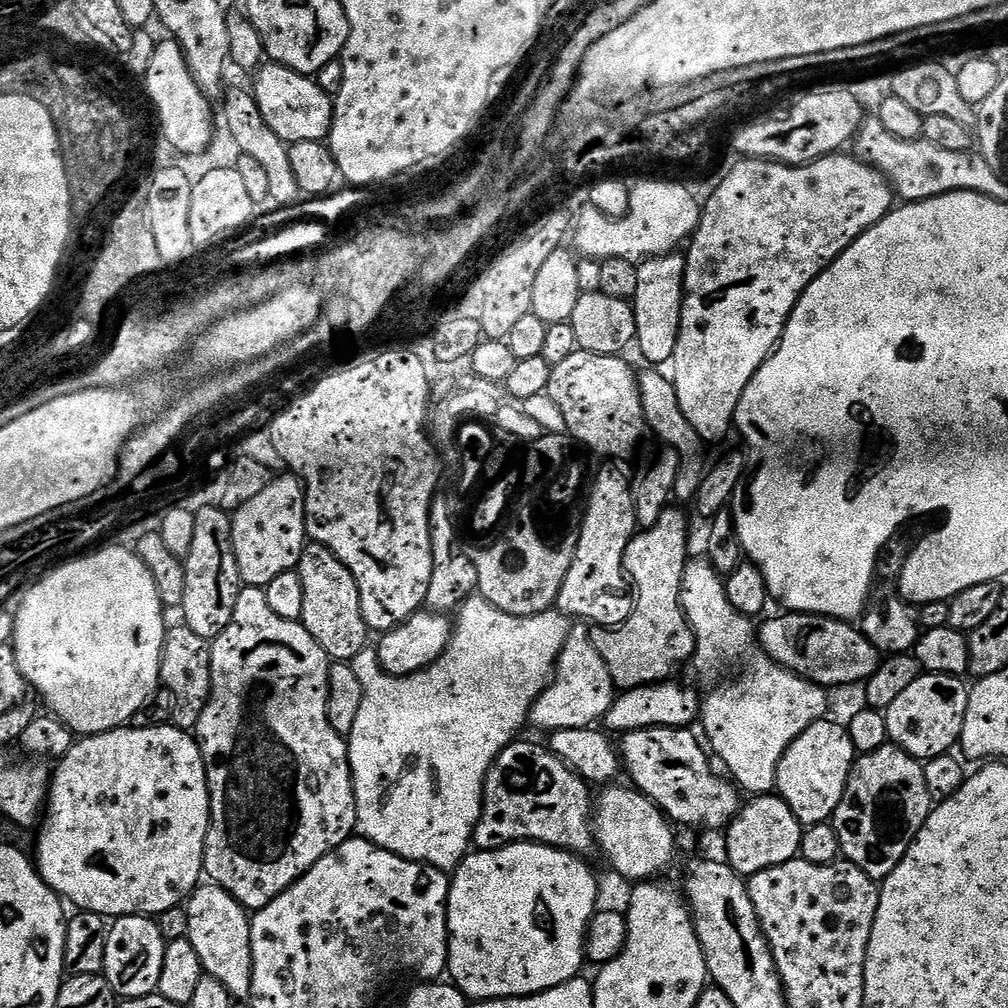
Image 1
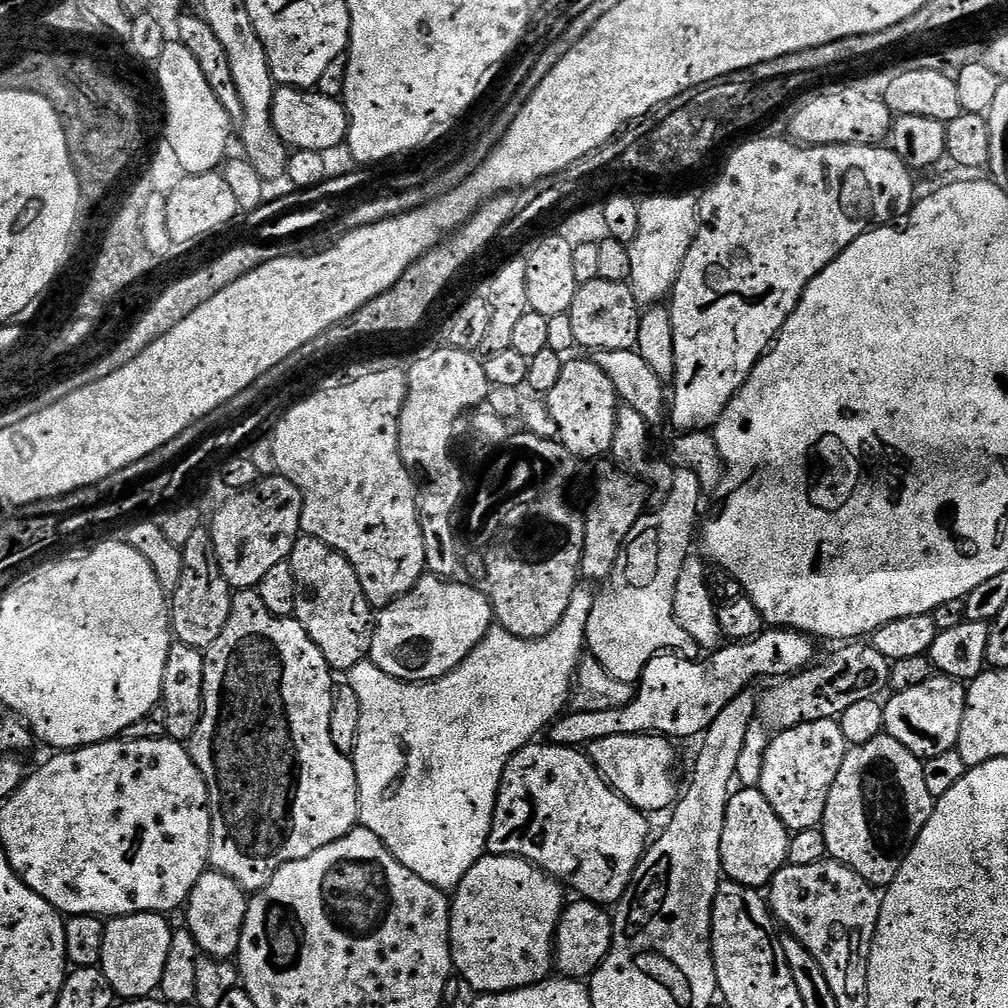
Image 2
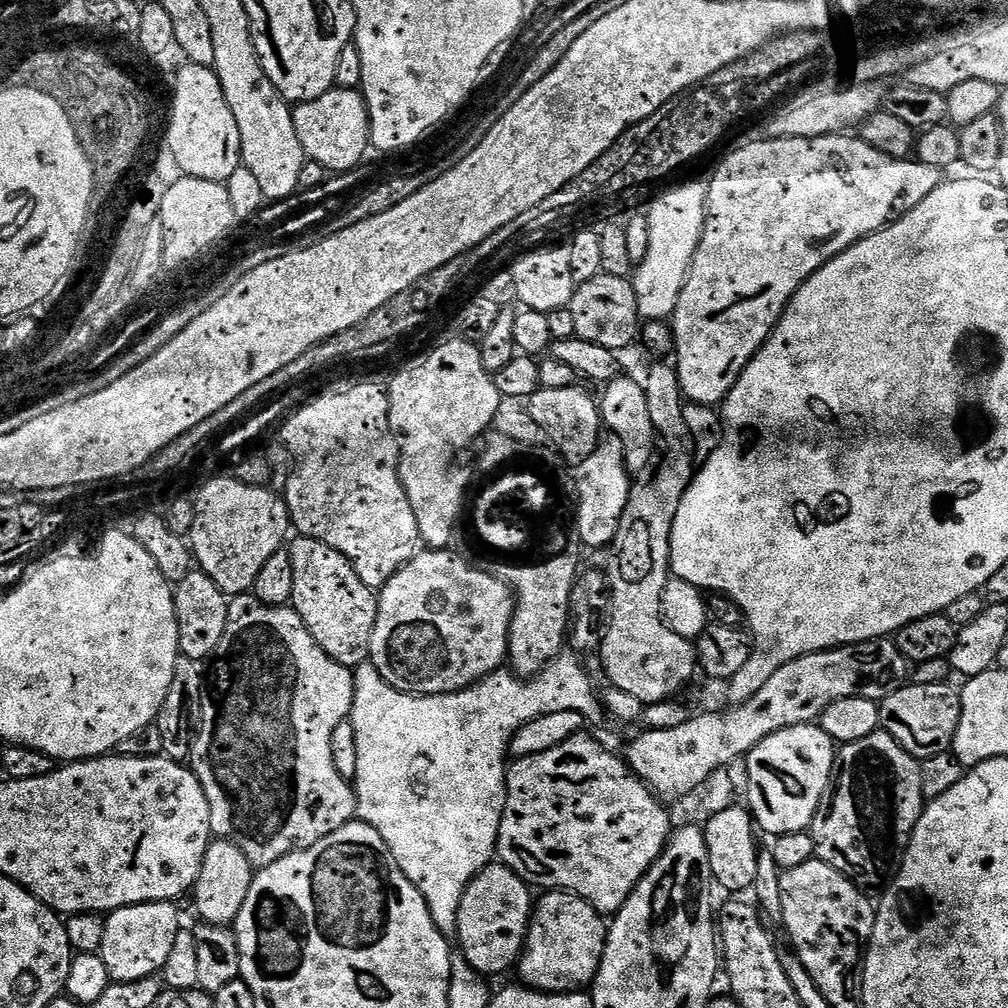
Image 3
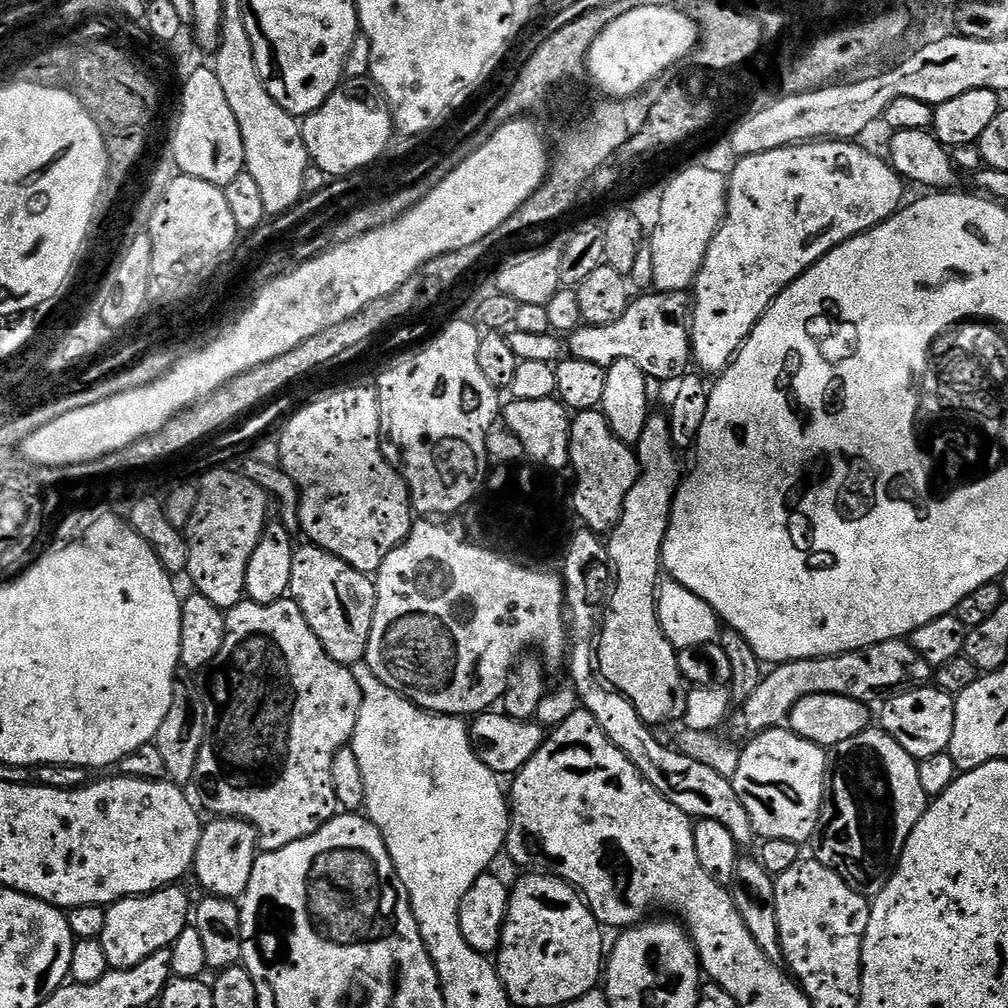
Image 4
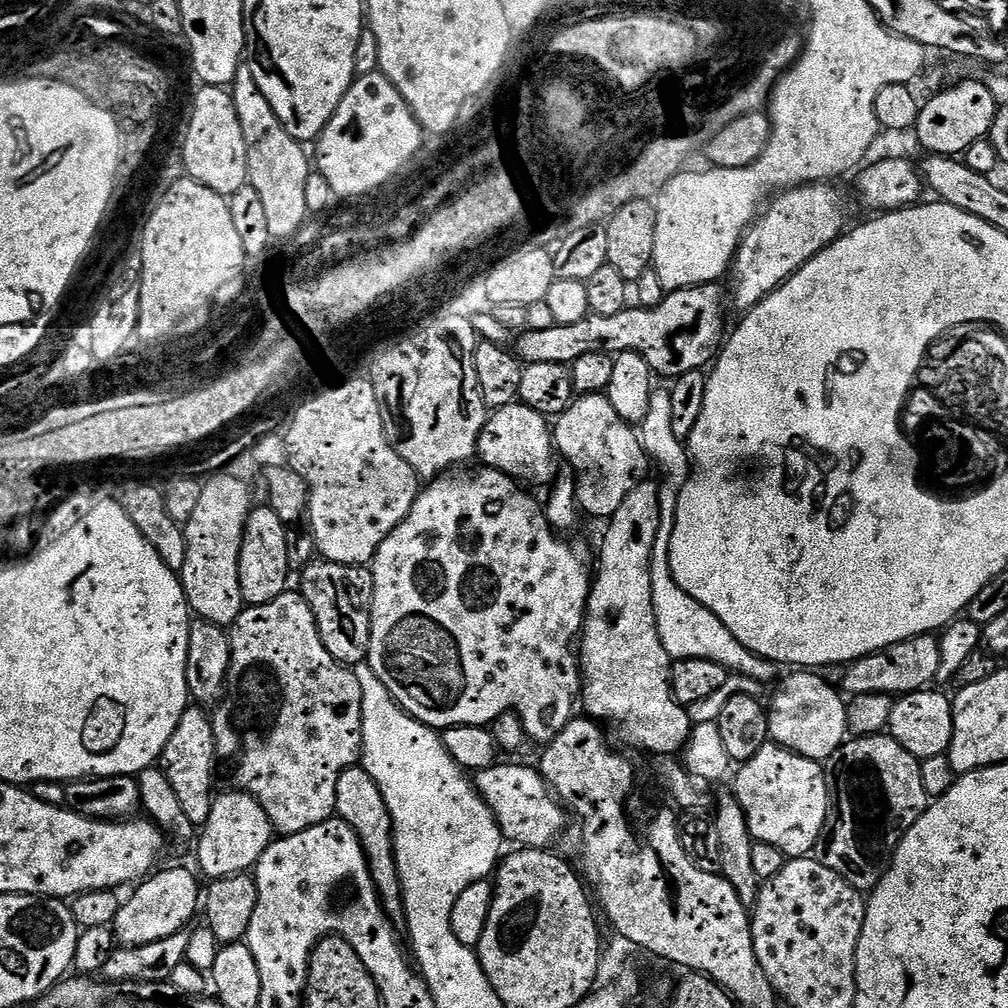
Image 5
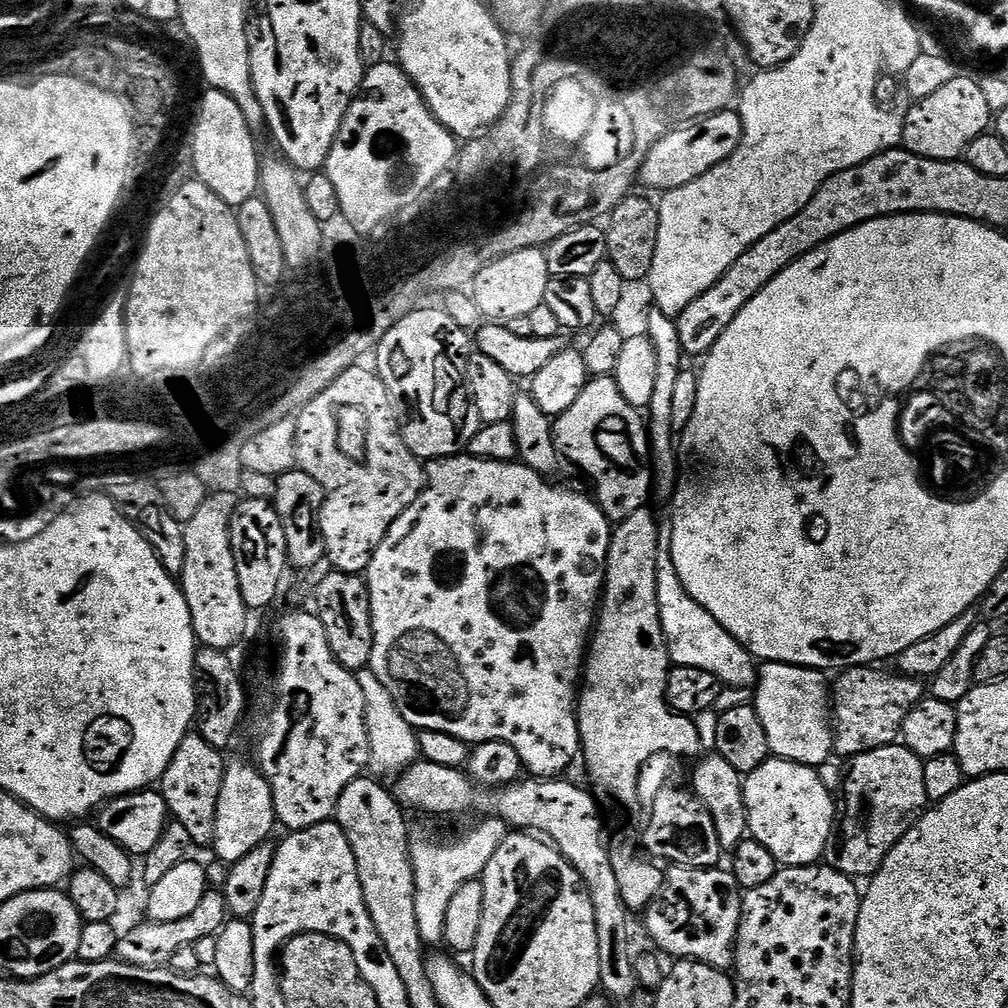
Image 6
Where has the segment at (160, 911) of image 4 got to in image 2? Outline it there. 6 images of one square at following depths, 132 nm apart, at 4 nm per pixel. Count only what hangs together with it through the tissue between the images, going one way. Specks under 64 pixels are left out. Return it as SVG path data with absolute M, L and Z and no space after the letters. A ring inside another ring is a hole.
M136 912L133 916L118 916L107 921L102 942L102 958L98 967L106 974L110 986L121 1001L142 1000L151 997L159 989L174 931L173 925L168 925L164 920L167 919L155 912Z

